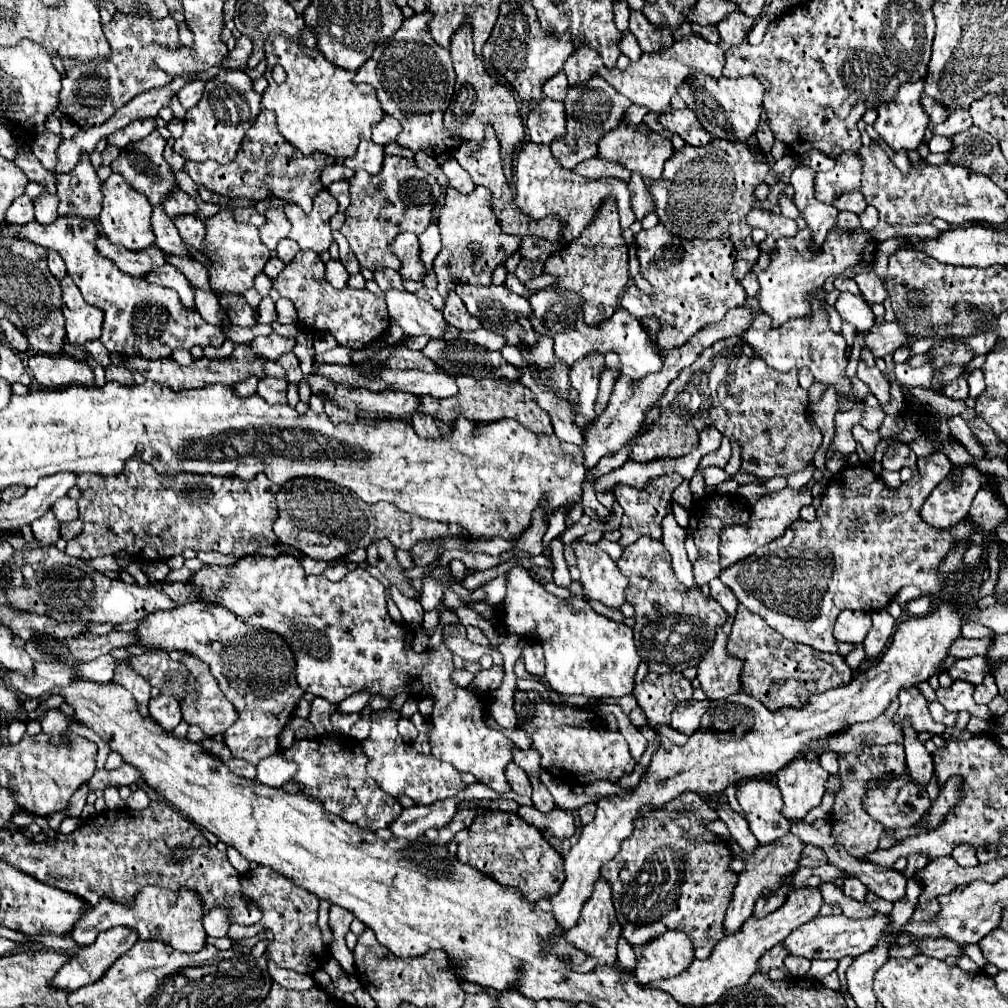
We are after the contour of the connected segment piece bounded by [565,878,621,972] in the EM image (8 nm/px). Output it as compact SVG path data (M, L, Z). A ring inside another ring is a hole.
M599 878L595 882L593 894L589 896L587 904L581 908L581 916L579 916L575 928L565 932L565 940L587 954L587 962L581 966L575 966L575 970L577 972L589 972L597 964L615 964L617 962L617 940L619 940L619 936L621 936L621 924L617 924L609 882L605 878Z

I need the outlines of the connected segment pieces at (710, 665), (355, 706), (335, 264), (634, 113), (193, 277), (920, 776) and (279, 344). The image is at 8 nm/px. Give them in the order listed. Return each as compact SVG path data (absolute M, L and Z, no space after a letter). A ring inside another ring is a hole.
M717 628L711 652L699 664L697 680L705 690L707 698L727 698L741 692L741 660L729 654L727 634Z
M359 690L359 692L355 692L353 696L345 698L345 700L339 704L339 710L341 710L341 712L361 712L361 710L367 706L369 698L371 698L369 690Z
M339 260L325 262L325 280L329 280L329 284L333 288L345 288L347 278L349 278L349 274L345 272L345 268L343 268L343 264Z
M633 104L633 106L627 110L627 114L623 116L623 120L625 120L627 124L639 124L647 112L649 112L647 108L641 108L641 106L635 106L635 104Z
M165 252L165 260L169 260L171 266L177 266L185 278L195 284L197 288L201 290L211 290L209 288L209 280L207 280L207 272L205 272L205 266L193 258L181 258L181 256L167 256Z
M903 724L905 734L905 754L907 754L907 768L909 774L915 778L915 782L927 784L933 776L933 758L925 750L923 742L919 740L919 734L913 730L911 724Z
M271 334L271 336L259 336L253 342L249 342L249 346L253 348L253 352L269 358L269 360L277 360L281 354L291 352L295 346L295 338L285 338L279 334Z

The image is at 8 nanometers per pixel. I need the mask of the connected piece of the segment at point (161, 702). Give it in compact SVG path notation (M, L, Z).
M159 694L159 696L151 698L149 712L151 712L153 720L165 730L173 730L181 722L181 708L173 696Z

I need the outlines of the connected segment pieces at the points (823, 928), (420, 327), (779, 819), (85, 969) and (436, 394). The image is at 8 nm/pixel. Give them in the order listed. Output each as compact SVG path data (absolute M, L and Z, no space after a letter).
M875 912L873 916L859 918L859 920L847 918L843 914L841 916L827 916L827 918L817 916L811 922L797 928L793 932L793 936L789 936L785 940L785 946L793 956L803 956L809 960L813 960L813 958L841 960L845 956L857 958L857 956L869 952L869 948L875 948L879 944L879 940L883 938L883 932L889 932L889 924L891 924L889 914L881 914L881 912Z
M391 288L385 292L385 302L389 318L399 324L409 336L425 334L431 338L439 338L447 330L443 314L415 294Z
M767 778L747 780L735 788L735 798L759 844L771 844L789 832L791 822L781 814L783 800L775 782Z
M125 926L101 932L91 946L79 948L77 954L69 960L69 964L65 964L57 972L57 976L53 978L53 986L73 992L81 986L93 984L101 974L107 972L107 968L119 956L123 956L129 948L133 948L137 940L139 940L137 932Z
M383 368L379 372L379 380L391 386L397 392L411 392L417 396L433 396L433 398L449 398L457 394L457 386L451 380L453 376L447 372L427 374L421 370L391 370Z

